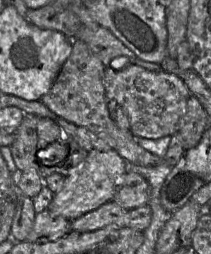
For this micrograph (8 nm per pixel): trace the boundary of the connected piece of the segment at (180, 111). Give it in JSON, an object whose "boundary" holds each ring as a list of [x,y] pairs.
{"boundary":[[[129,64],[119,70],[104,67],[103,81],[106,96],[115,99],[126,111],[129,131],[135,138],[159,139],[179,131],[190,92],[177,75]]]}

